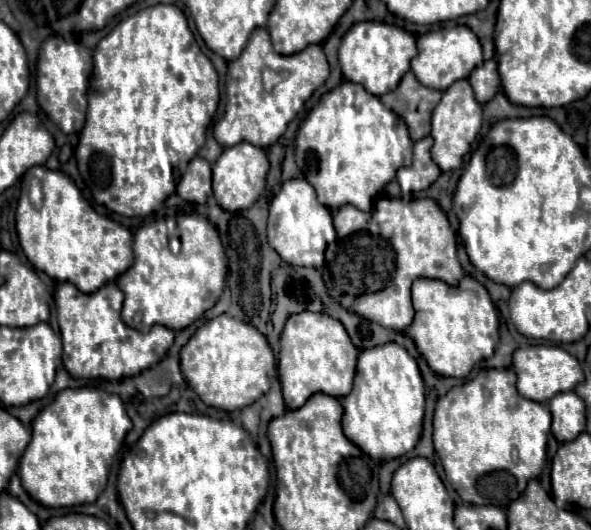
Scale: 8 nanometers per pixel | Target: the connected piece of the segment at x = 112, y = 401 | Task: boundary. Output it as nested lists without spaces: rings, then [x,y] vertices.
[[[93,387],[59,391],[53,402],[39,413],[39,419],[35,417],[32,423],[31,443],[27,445],[19,463],[19,477],[25,491],[45,507],[71,507],[93,503],[107,485],[109,467],[129,429],[131,419],[127,417],[125,407],[117,395]]]

